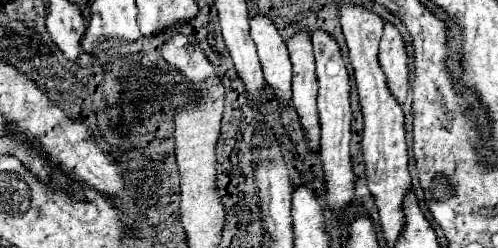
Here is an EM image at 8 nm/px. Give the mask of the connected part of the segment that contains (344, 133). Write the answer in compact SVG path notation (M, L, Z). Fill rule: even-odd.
M314 30L312 32L312 46L316 56L316 74L318 74L318 112L320 112L320 128L322 128L322 140L320 140L320 156L324 166L324 180L328 190L328 206L336 210L338 214L342 208L346 208L354 200L354 174L350 168L350 82L346 64L342 60L340 46L332 34L326 30Z

